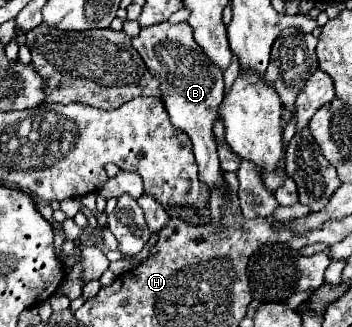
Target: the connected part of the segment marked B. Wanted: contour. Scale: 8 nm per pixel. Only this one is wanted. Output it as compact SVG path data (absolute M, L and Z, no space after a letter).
M160 22L142 28L142 32L136 38L132 38L132 46L142 56L150 74L158 76L160 80L160 90L164 96L164 106L170 116L170 122L182 132L186 132L192 140L192 148L198 164L198 180L210 192L212 190L226 192L226 182L218 164L216 142L212 134L212 124L218 120L214 110L218 108L218 102L222 102L222 94L224 94L222 68L216 66L204 54L204 50L194 42L188 22L180 22L180 24Z

